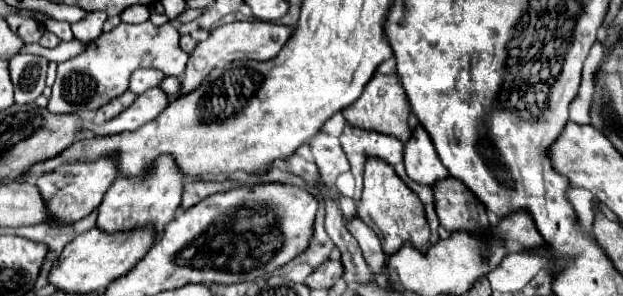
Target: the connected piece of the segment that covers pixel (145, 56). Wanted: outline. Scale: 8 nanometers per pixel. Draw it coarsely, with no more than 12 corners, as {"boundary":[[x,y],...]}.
{"boundary":[[119,23],[57,65],[47,109],[91,119],[135,69],[181,77],[173,25]]}

